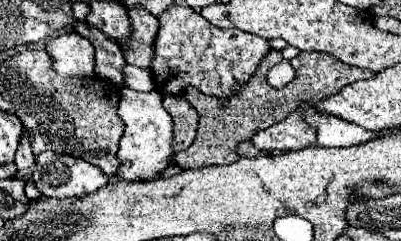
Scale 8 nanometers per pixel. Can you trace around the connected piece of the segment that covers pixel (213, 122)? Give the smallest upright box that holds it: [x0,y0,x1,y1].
[175,50,373,168]

